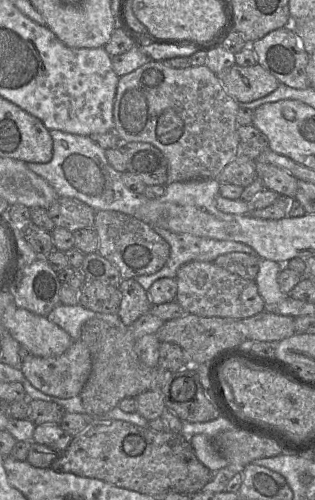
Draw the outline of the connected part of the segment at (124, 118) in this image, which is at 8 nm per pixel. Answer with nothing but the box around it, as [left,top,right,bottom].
[113,60,240,183]

